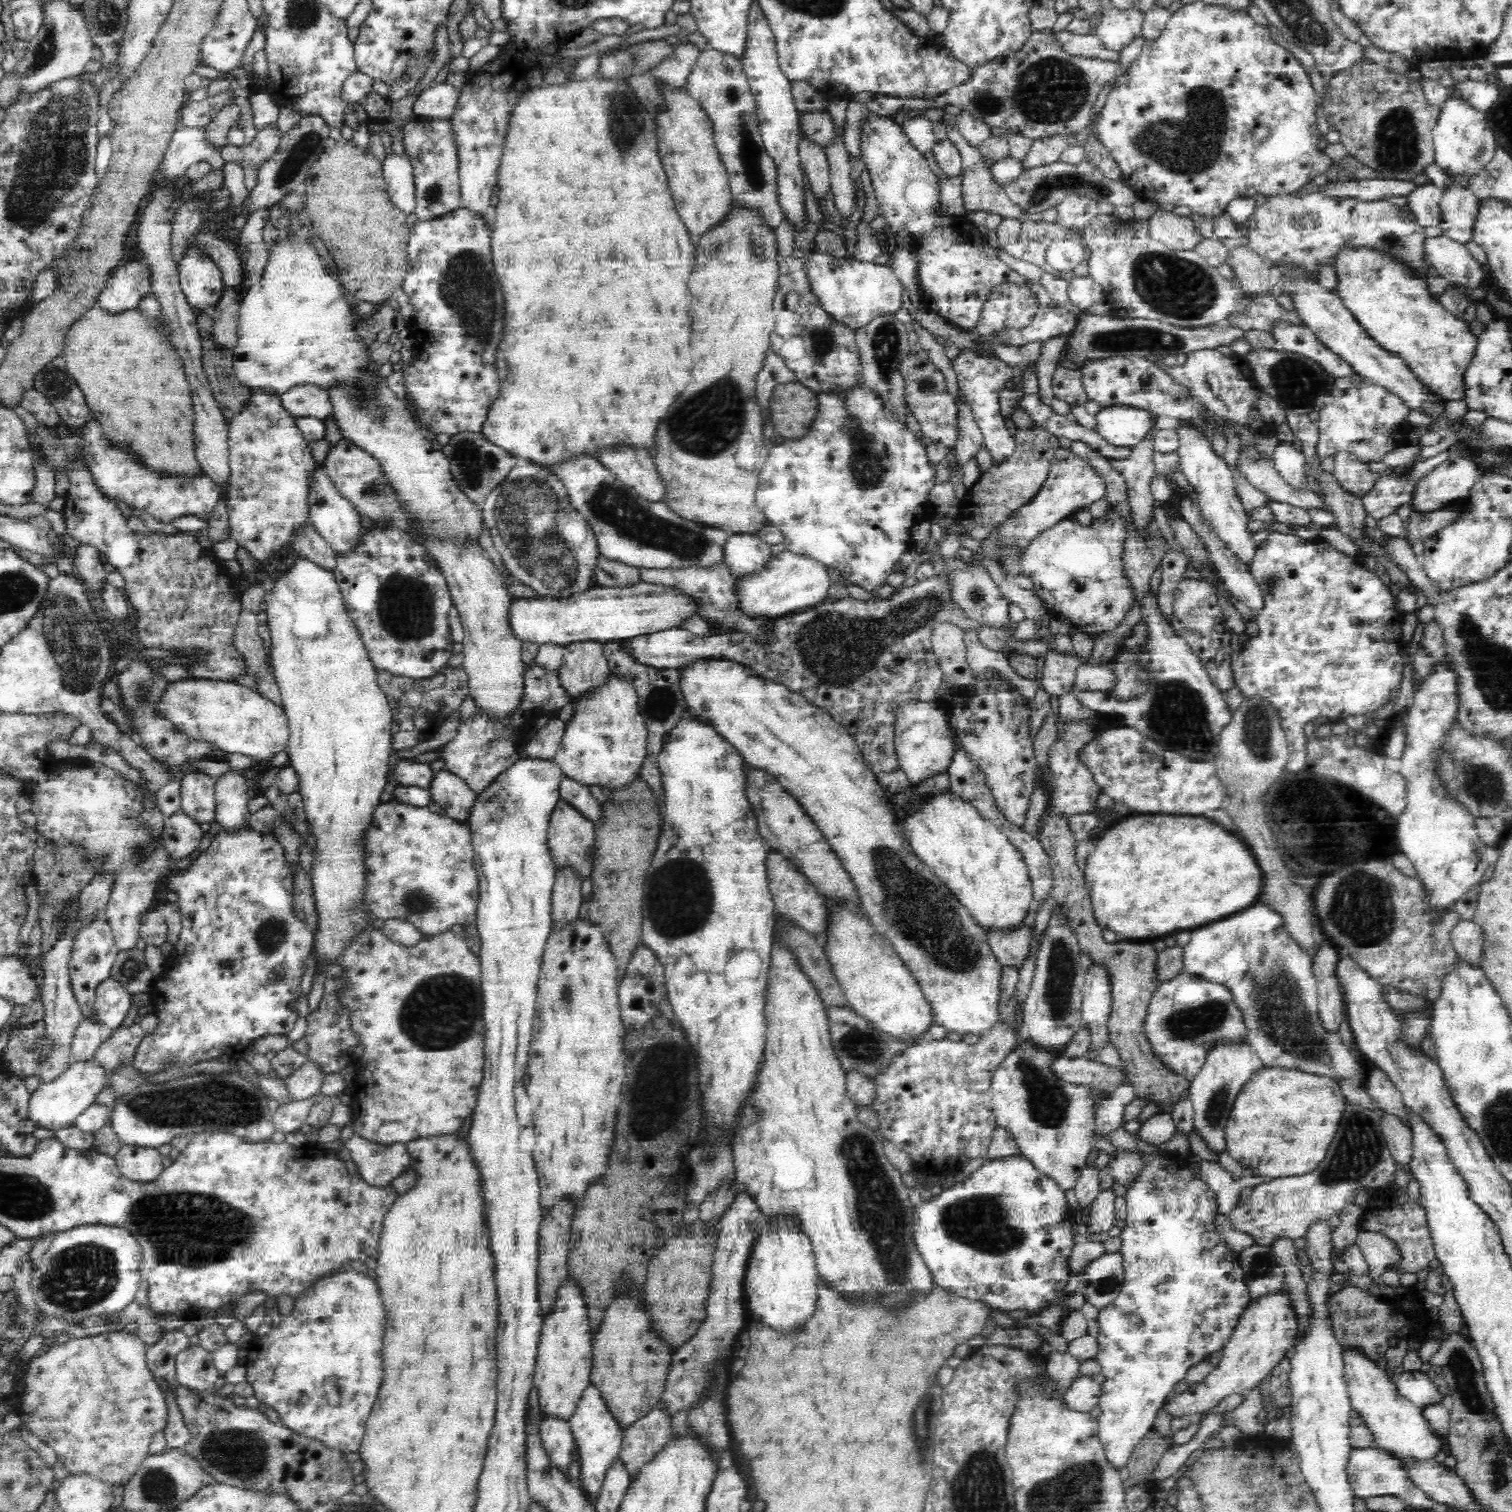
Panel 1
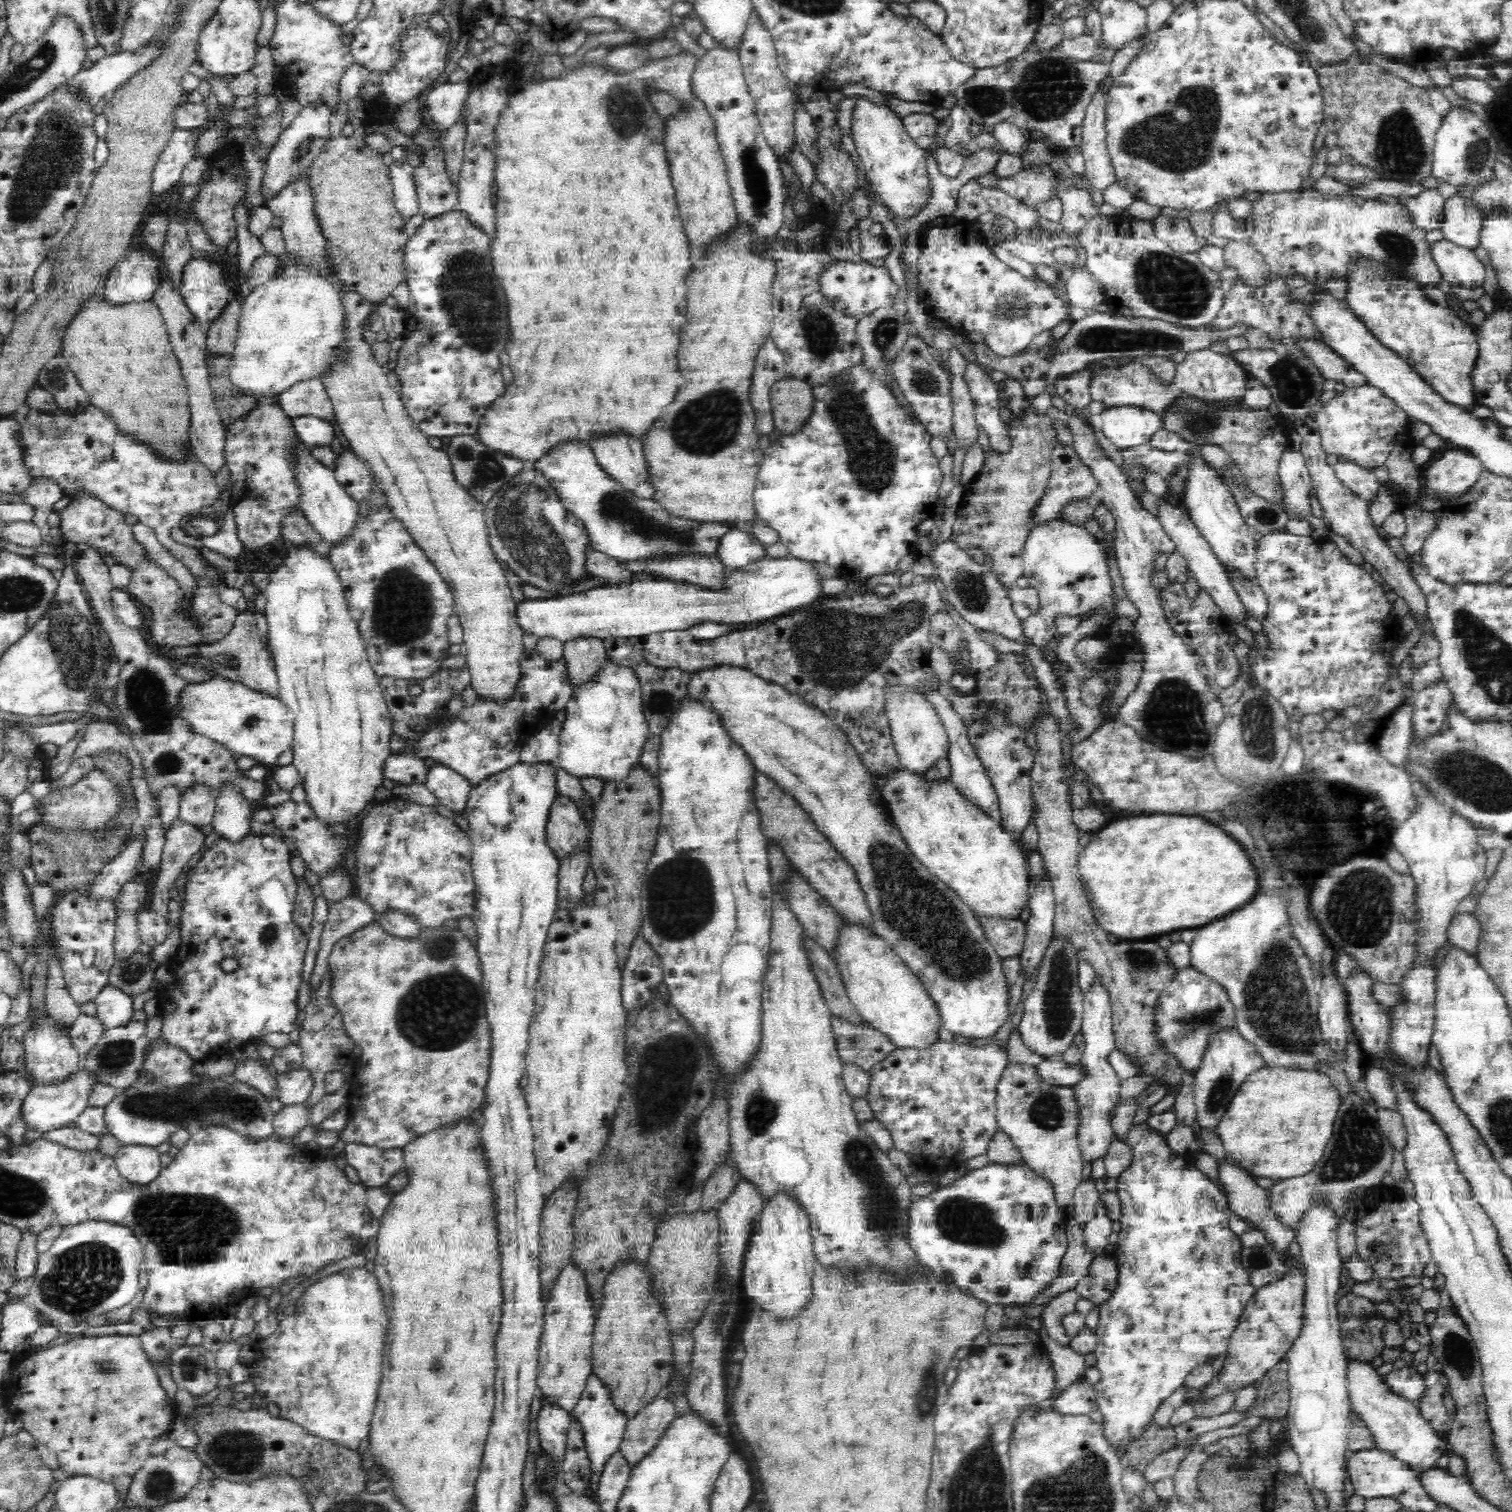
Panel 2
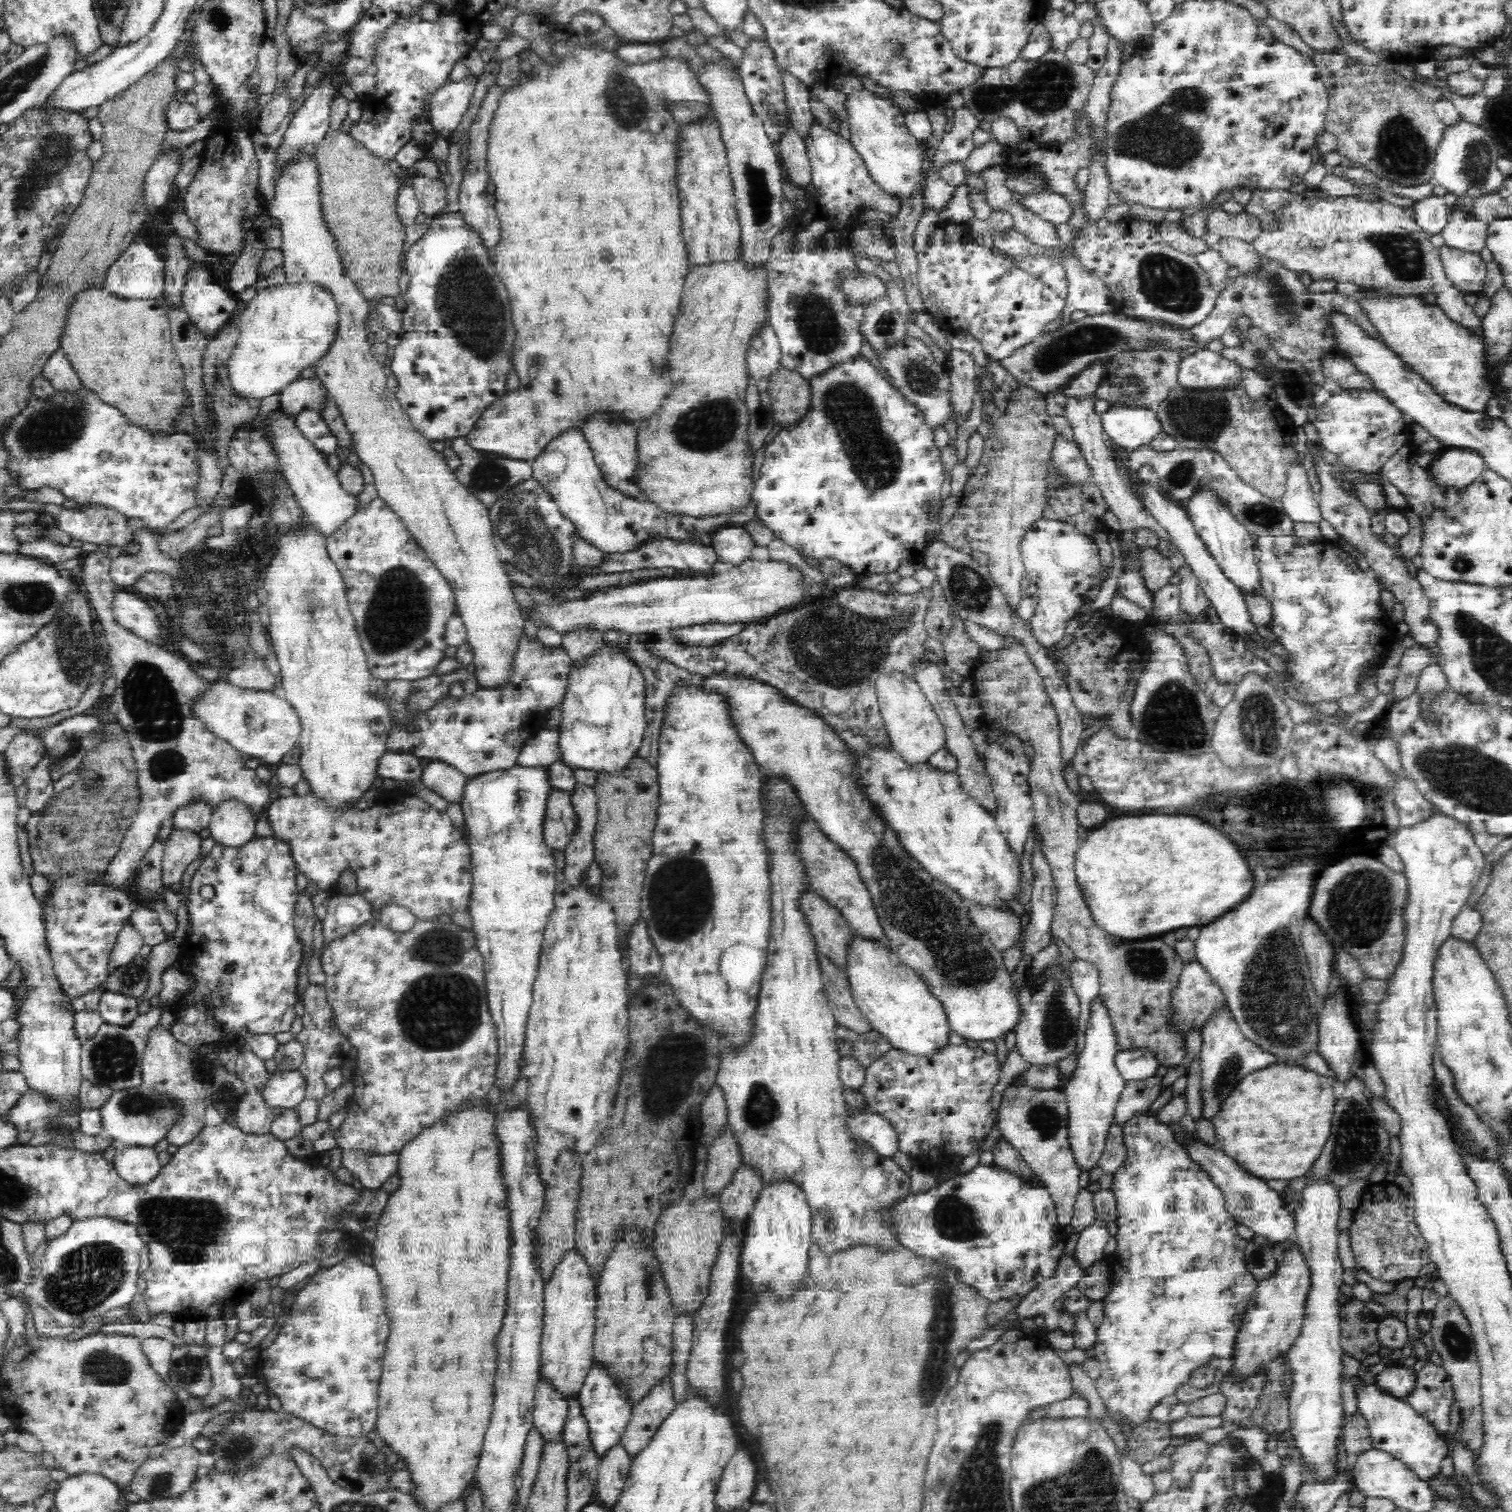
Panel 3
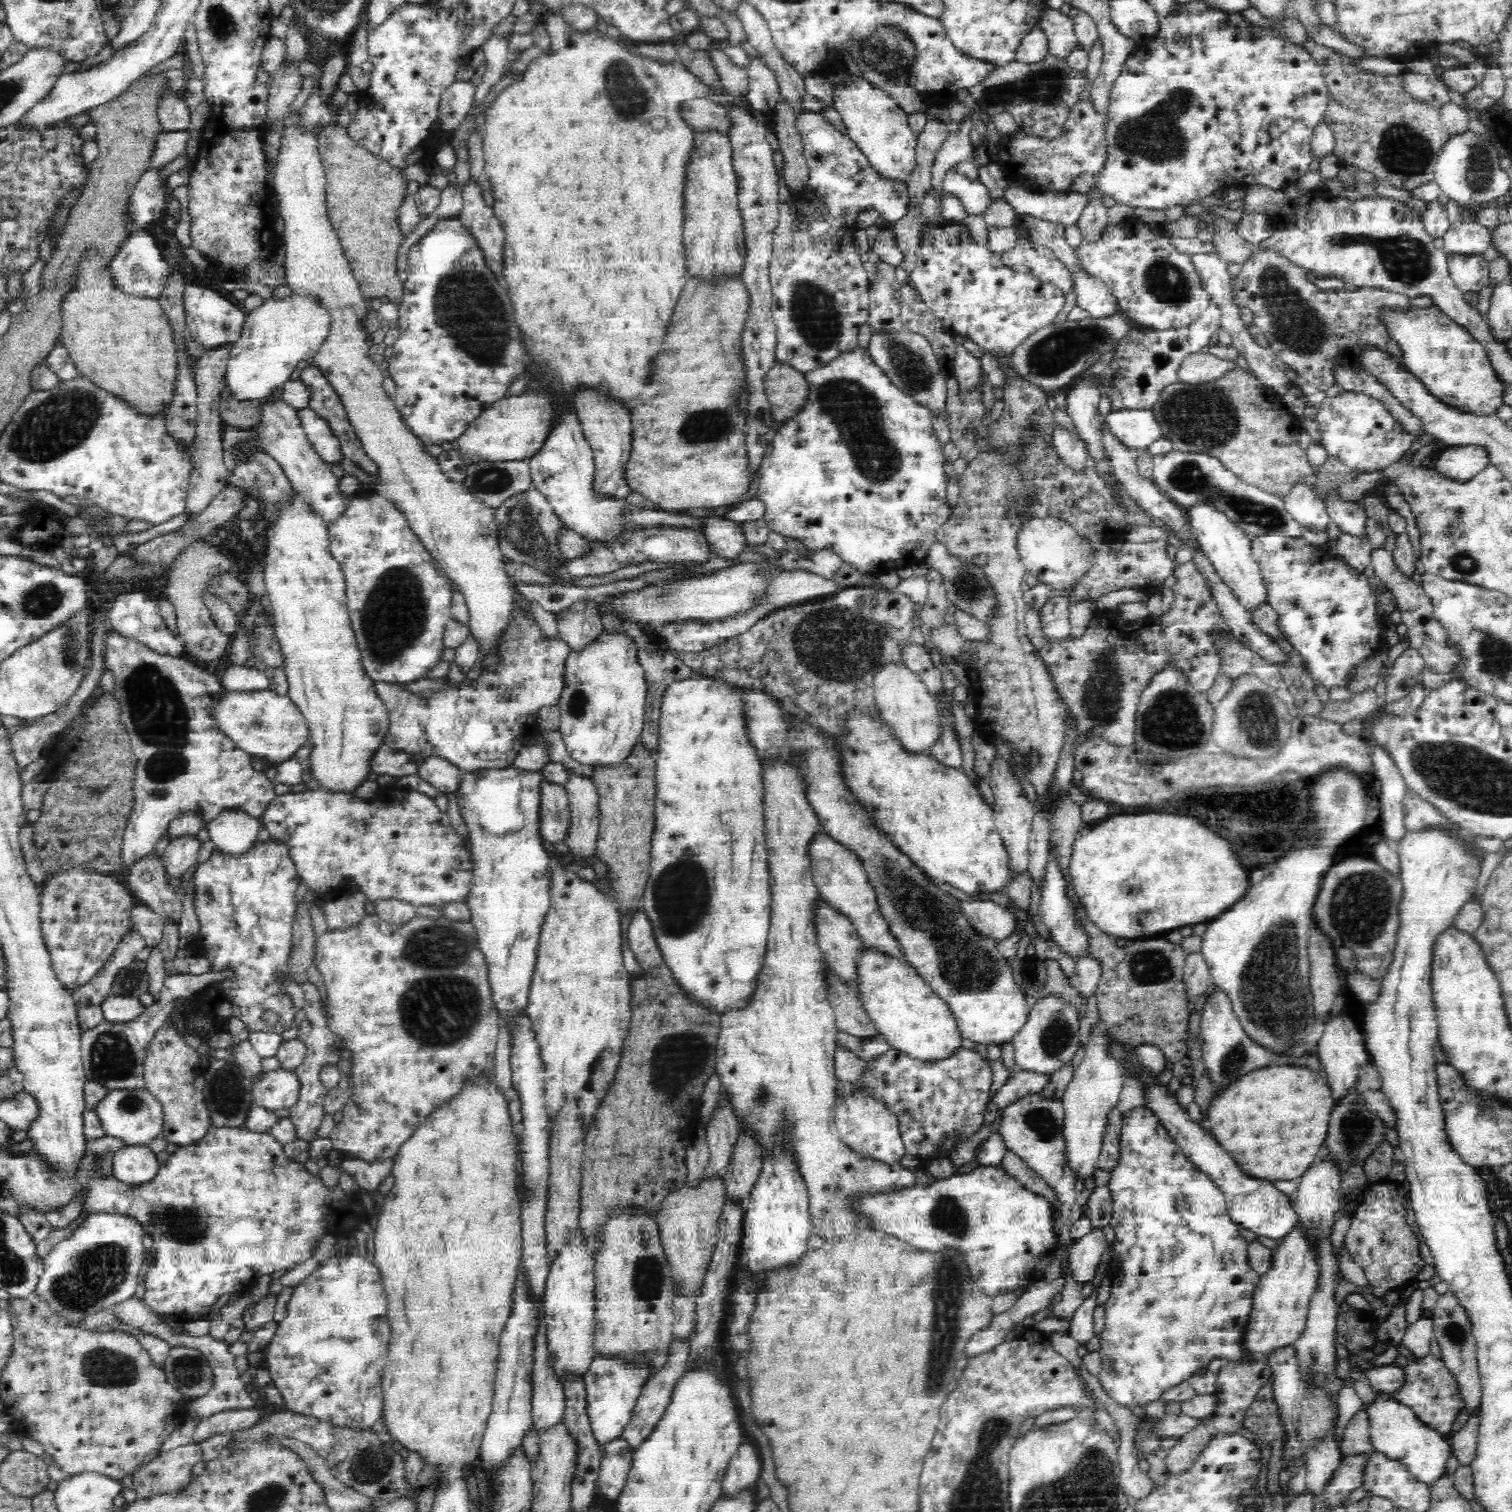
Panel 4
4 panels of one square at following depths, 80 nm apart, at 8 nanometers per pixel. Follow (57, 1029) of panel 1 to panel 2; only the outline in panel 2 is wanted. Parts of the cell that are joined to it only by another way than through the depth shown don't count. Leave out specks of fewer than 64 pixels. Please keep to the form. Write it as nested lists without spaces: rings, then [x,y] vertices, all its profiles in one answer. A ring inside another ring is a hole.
[[[54,954],[49,959],[49,965],[49,975],[45,987],[46,1011],[54,1021],[58,1021],[60,1027],[64,1025],[64,1027],[70,1028],[81,1010],[65,987],[64,975],[62,975],[62,971],[57,965],[57,958],[55,958]]]

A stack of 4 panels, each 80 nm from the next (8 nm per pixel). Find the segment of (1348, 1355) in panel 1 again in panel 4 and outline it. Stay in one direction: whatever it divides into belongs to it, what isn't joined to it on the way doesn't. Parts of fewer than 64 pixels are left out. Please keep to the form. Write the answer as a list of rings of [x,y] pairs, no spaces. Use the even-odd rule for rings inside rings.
[[[1376,1396],[1376,1400],[1365,1404],[1370,1419],[1372,1452],[1386,1459],[1400,1462],[1418,1482],[1431,1485],[1446,1472],[1446,1462],[1453,1456],[1451,1445],[1441,1432],[1422,1424],[1411,1408]]]

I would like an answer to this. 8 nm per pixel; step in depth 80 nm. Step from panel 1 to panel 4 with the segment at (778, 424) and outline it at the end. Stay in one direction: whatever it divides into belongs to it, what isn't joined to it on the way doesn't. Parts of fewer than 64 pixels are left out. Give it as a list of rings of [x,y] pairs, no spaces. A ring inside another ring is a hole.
[[[776,359],[764,376],[766,393],[772,417],[778,424],[796,416],[808,396],[804,373]]]

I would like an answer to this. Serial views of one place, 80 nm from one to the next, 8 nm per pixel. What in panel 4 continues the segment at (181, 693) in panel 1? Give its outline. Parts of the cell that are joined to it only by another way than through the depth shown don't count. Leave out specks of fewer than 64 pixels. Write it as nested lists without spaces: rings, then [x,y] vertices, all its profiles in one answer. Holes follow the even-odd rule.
[[[270,688],[252,692],[227,692],[222,702],[214,706],[220,731],[252,758],[279,763],[296,754],[310,738],[310,727],[298,705],[287,696],[280,696]]]

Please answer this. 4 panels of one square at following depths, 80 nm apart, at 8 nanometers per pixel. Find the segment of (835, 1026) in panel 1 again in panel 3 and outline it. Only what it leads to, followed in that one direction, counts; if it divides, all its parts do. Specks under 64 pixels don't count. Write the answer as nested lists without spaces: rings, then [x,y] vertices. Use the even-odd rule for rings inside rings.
[[[840,1024],[836,1026],[835,1042],[840,1055],[856,1057],[864,1065],[864,1068],[892,1049],[888,1040],[879,1032],[872,1030],[866,1034],[856,1034]]]

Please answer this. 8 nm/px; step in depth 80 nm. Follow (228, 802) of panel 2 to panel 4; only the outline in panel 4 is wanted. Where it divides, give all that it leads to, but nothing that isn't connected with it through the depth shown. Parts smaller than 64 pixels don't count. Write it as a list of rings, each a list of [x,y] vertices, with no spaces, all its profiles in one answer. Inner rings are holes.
[[[242,810],[224,811],[206,828],[216,852],[243,856],[255,846],[261,822]]]

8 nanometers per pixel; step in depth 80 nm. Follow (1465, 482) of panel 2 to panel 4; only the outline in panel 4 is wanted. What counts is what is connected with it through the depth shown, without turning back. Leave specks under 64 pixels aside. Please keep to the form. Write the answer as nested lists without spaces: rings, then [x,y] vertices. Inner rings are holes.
[[[1452,445],[1442,447],[1434,468],[1456,481],[1470,480],[1490,464],[1486,445]]]

